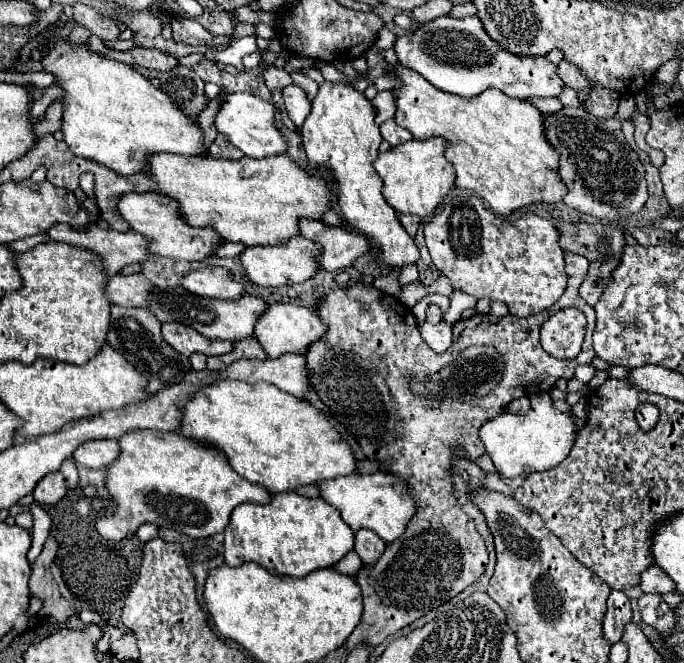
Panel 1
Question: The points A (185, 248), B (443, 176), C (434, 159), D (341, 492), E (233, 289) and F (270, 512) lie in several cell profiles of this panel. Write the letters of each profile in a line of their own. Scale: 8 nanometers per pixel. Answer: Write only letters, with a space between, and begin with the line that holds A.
A
B C
D
E
F

